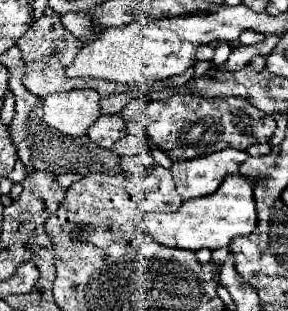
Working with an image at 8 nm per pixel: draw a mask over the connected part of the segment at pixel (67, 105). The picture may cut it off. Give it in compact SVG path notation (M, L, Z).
M95 89L51 93L43 99L43 121L65 135L87 135L87 129L101 115L99 99L101 97Z

